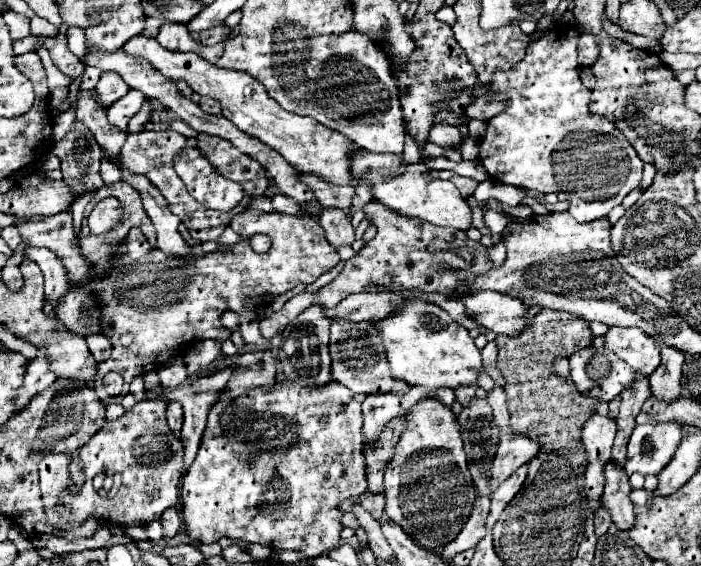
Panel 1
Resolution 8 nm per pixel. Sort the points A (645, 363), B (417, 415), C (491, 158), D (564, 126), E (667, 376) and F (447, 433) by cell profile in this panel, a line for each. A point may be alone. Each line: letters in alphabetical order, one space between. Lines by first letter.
A
B F
C D
E

